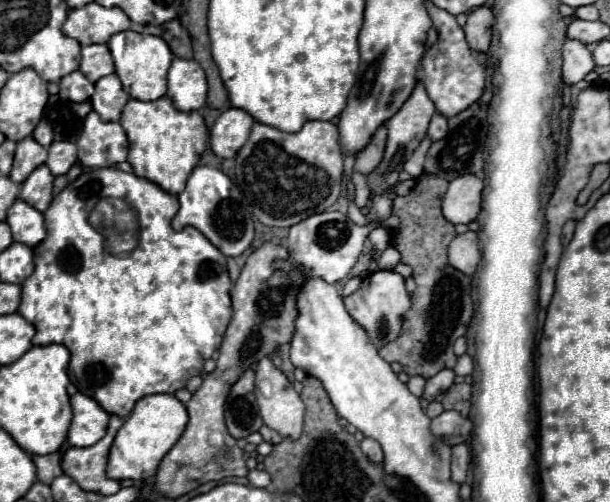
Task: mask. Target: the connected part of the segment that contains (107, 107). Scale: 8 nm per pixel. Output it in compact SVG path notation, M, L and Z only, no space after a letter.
M117 75L101 77L95 83L95 93L91 97L91 105L101 115L103 121L119 121L121 111L127 101L129 101L129 95L123 91Z

